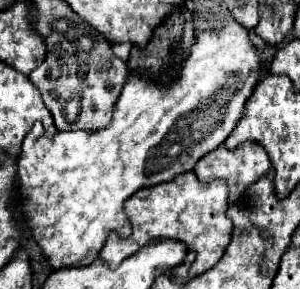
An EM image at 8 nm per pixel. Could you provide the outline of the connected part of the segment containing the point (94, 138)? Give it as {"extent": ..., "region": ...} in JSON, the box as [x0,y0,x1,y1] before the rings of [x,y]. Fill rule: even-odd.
{"extent":[16,18,260,270],"region":[[[230,18],[230,20],[224,22],[222,28],[196,36],[196,42],[194,42],[194,46],[190,50],[188,60],[184,62],[184,68],[180,70],[180,74],[170,84],[166,84],[166,88],[154,88],[154,84],[150,84],[150,80],[142,80],[142,76],[128,76],[128,80],[124,84],[124,90],[122,90],[122,96],[118,98],[112,122],[104,130],[98,130],[98,132],[56,132],[50,140],[46,140],[44,126],[40,122],[32,126],[32,130],[24,138],[22,154],[20,154],[20,160],[18,160],[18,172],[16,172],[16,176],[18,176],[16,178],[18,194],[16,194],[16,200],[18,200],[18,212],[20,212],[22,220],[26,220],[26,226],[30,228],[32,238],[40,246],[42,256],[48,260],[52,270],[60,270],[64,266],[78,266],[78,264],[88,266],[88,264],[92,264],[92,260],[98,258],[98,254],[100,254],[100,250],[102,250],[102,246],[104,246],[110,232],[118,232],[120,238],[128,238],[130,236],[130,222],[124,216],[124,202],[134,192],[138,192],[140,188],[146,188],[146,186],[156,186],[160,182],[168,182],[178,174],[192,172],[196,162],[202,156],[206,156],[208,152],[212,152],[214,148],[224,144],[224,140],[230,136],[230,132],[238,124],[236,120],[240,120],[240,116],[244,112],[244,106],[246,106],[246,100],[250,98],[250,94],[252,94],[252,90],[254,90],[254,86],[258,82],[258,76],[260,76],[260,58],[258,58],[258,52],[254,50],[254,46],[250,44],[248,34],[250,32],[246,28],[242,28],[234,18]]]}

